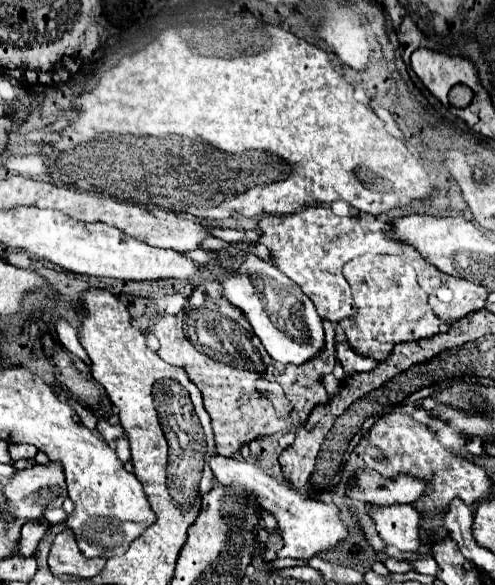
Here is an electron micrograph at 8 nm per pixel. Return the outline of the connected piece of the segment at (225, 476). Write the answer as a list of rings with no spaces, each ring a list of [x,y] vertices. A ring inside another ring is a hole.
[[[217,456],[211,460],[211,470],[215,472],[215,478],[219,482],[223,480],[225,486],[243,488],[245,496],[253,496],[261,508],[269,510],[277,518],[279,532],[285,540],[285,546],[279,550],[279,558],[291,556],[291,558],[309,560],[315,554],[333,550],[339,542],[343,542],[349,536],[349,530],[341,524],[339,508],[335,504],[323,504],[315,498],[307,498],[303,492],[295,492],[293,488],[275,482],[251,462],[237,462],[233,458]]]

